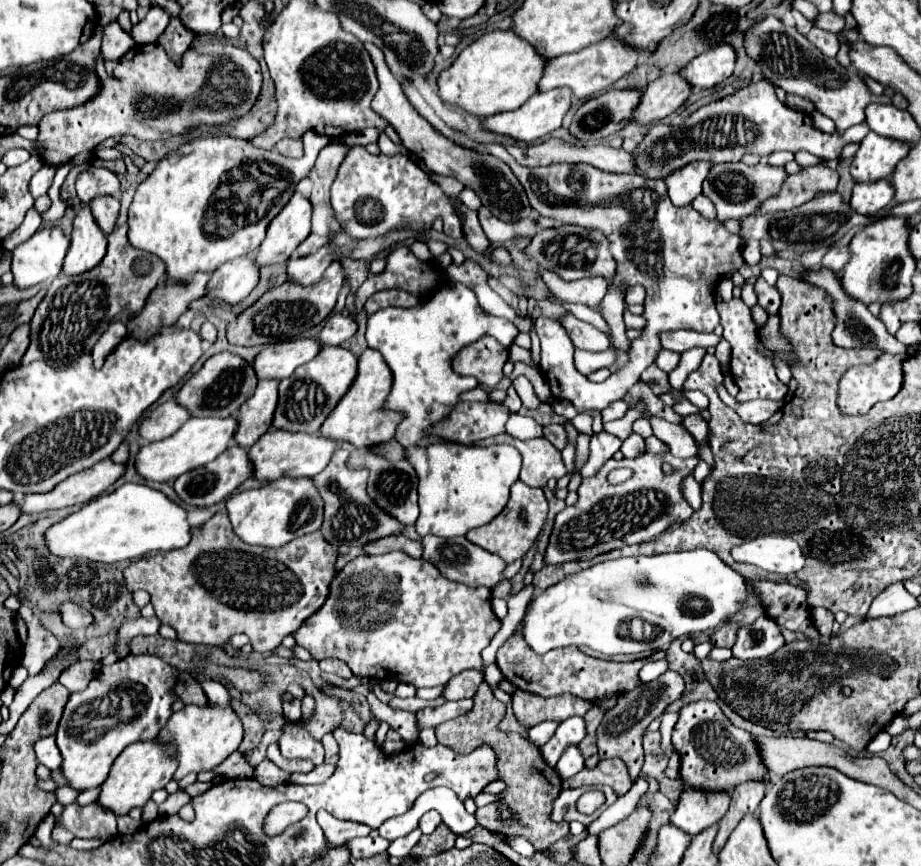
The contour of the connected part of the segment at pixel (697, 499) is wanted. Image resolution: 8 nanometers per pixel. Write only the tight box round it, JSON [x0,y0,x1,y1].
[684,476,702,510]

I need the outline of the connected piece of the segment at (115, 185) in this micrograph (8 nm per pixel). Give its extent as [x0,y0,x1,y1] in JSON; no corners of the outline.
[76,166,122,204]

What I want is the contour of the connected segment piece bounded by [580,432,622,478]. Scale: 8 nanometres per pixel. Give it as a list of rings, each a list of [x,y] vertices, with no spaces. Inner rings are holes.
[[[606,432],[594,434],[592,440],[590,440],[590,458],[588,458],[588,462],[580,468],[580,474],[582,474],[584,478],[594,476],[594,474],[598,472],[598,468],[620,450],[620,446],[622,446],[622,440],[606,434]]]

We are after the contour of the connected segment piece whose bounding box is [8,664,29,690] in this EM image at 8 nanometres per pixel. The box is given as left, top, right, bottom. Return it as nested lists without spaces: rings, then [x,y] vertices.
[[[22,665],[16,666],[14,669],[14,672],[12,673],[12,676],[8,682],[8,685],[10,685],[14,690],[18,689],[22,685],[22,683],[28,678],[29,674],[26,668],[24,668]]]

